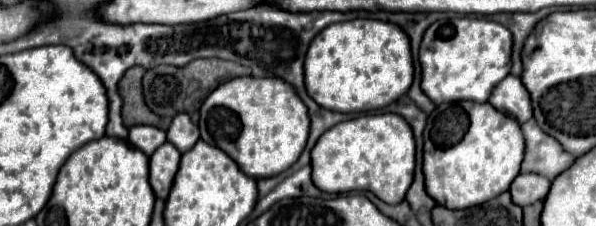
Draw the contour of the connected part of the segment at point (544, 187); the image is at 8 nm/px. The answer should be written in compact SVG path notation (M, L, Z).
M520 173L516 181L510 187L510 193L514 201L520 201L520 205L532 205L538 199L544 199L550 191L550 181L538 173Z

